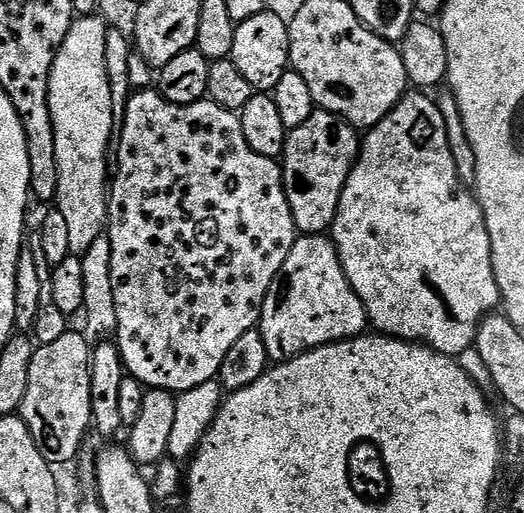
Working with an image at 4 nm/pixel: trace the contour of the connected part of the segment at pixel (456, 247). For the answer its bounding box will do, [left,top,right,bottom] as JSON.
[330,92,501,356]

